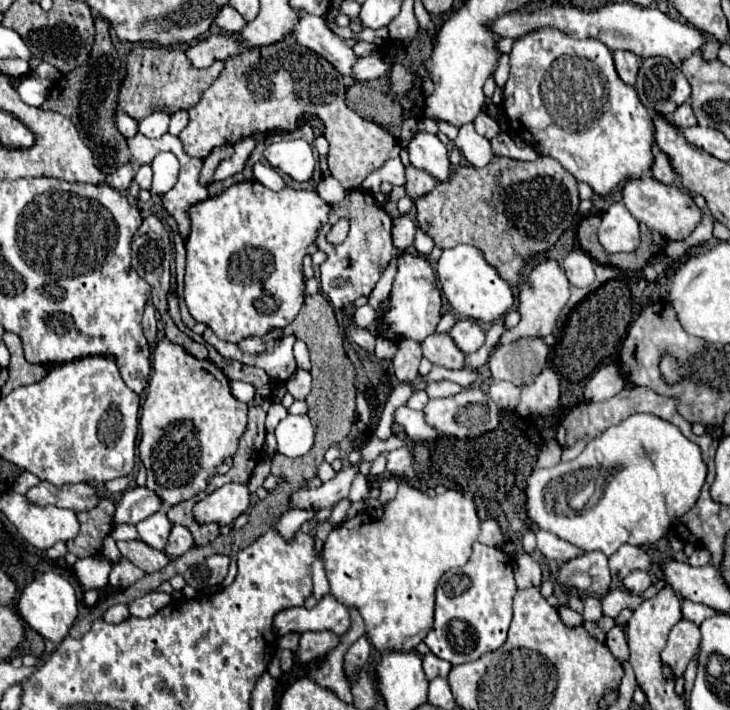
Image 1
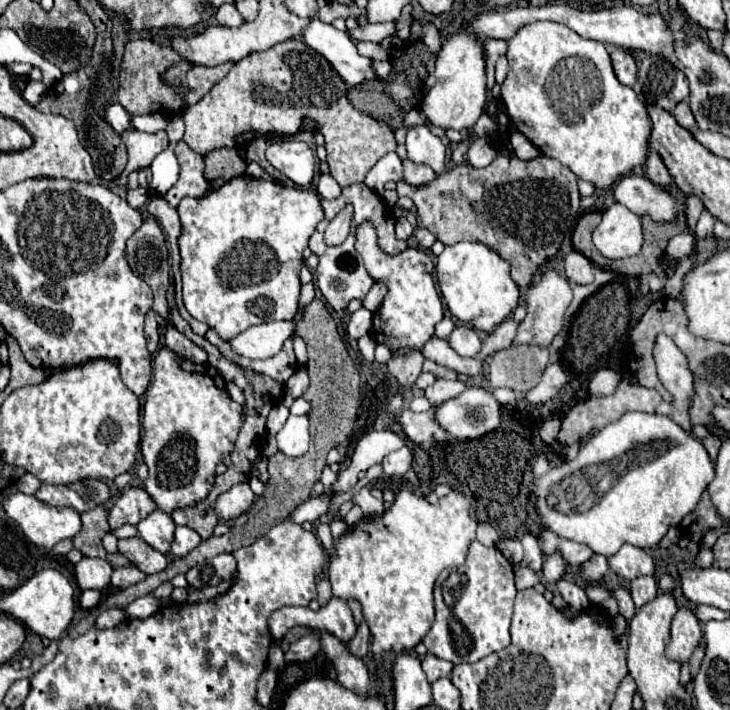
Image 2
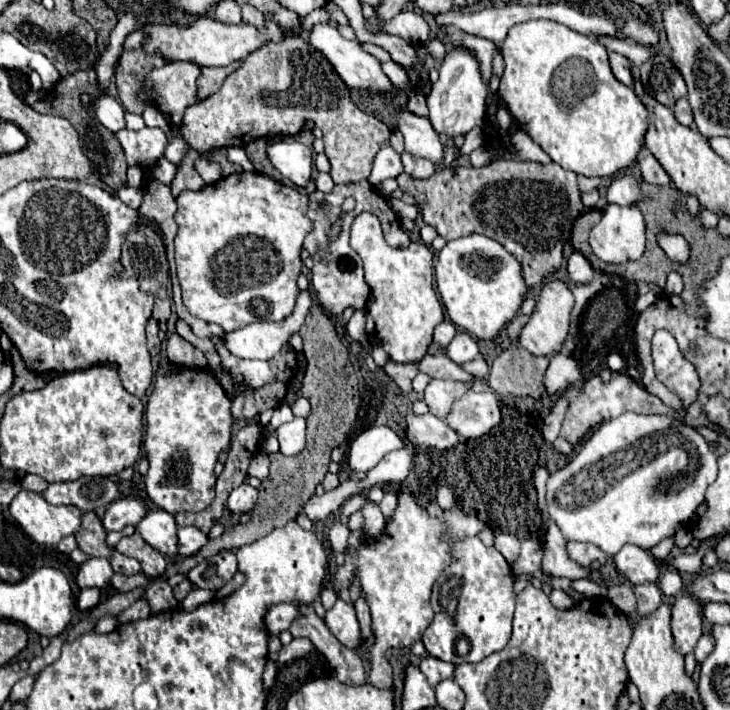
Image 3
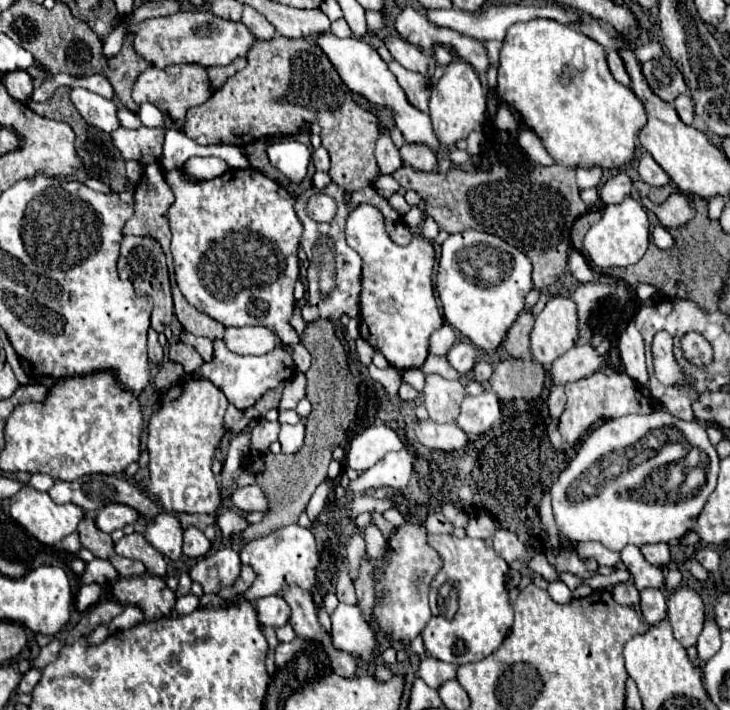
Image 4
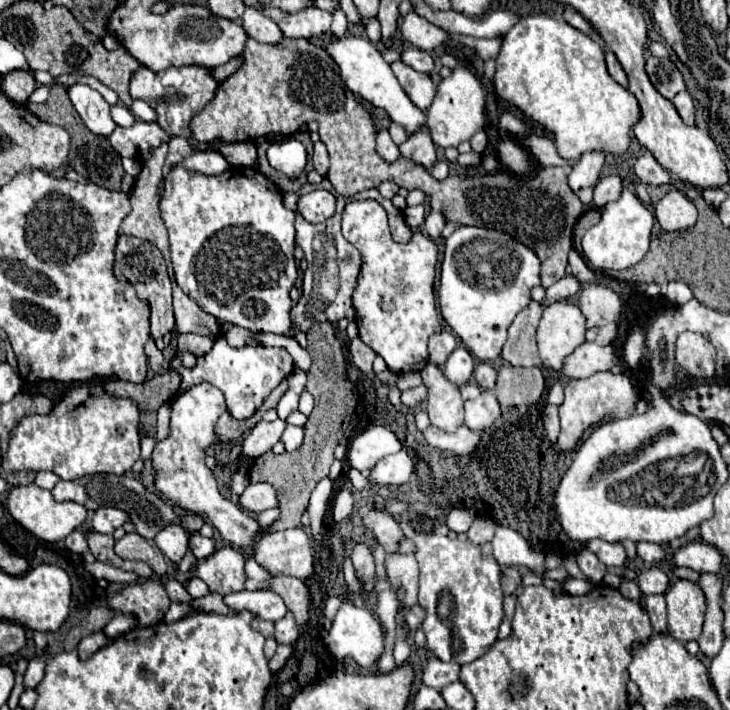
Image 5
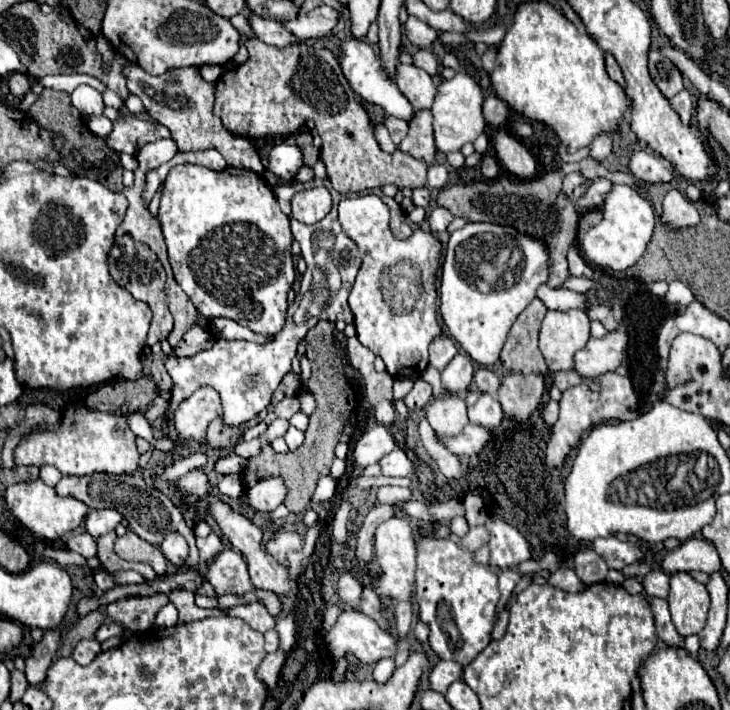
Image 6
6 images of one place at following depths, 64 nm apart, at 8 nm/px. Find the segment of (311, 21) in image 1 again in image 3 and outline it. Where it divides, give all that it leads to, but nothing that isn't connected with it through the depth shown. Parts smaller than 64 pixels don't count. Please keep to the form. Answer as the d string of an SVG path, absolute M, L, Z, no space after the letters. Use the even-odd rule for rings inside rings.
M316 24L310 30L310 44L328 58L328 62L334 66L334 70L340 74L340 78L344 80L344 84L348 88L364 88L364 90L370 90L370 92L384 92L386 98L392 98L392 94L390 94L392 82L382 72L380 62L374 56L370 56L368 52L364 52L358 40L342 38L338 28L334 28L330 24Z

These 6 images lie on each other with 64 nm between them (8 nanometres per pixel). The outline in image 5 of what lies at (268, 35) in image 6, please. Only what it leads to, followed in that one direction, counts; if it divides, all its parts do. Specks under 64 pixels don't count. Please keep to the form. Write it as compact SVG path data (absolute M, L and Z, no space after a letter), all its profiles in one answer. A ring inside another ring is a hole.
M246 8L240 20L242 20L242 26L246 28L248 36L258 40L258 42L276 44L282 40L280 28L270 18L266 18L262 12L258 12L254 8Z

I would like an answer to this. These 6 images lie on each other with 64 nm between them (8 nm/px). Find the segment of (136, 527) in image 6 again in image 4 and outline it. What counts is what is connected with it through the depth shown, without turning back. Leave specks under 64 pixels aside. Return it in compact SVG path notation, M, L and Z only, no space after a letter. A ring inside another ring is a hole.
M94 474L94 476L82 476L80 480L74 480L74 482L54 482L54 486L48 490L50 498L56 502L56 504L76 504L80 508L84 508L86 512L88 510L100 510L108 504L128 504L132 506L134 510L138 510L138 514L144 518L144 520L152 520L154 516L160 514L160 508L158 504L142 494L132 482L124 480L124 478L118 478L118 476L106 476L106 474Z

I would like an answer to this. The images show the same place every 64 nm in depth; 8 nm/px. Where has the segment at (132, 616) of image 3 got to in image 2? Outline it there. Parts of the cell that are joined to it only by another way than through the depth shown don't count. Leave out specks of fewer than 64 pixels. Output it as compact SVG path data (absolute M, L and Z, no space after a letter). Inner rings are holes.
M148 594L148 596L142 596L142 598L134 600L134 602L126 608L126 614L128 614L128 618L148 618L148 616L152 616L154 612L158 612L160 606L162 606L162 602L160 602L156 596Z

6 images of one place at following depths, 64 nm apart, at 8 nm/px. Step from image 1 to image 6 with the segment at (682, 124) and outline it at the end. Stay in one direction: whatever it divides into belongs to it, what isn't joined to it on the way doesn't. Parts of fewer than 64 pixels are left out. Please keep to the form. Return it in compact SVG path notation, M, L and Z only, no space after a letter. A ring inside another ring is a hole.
M688 90L678 92L674 98L670 98L670 104L672 104L672 108L678 112L678 116L682 118L682 122L684 122L684 124L690 124L692 114L694 114L694 100L692 100L690 92L688 92Z

